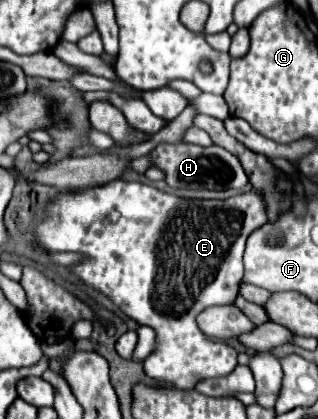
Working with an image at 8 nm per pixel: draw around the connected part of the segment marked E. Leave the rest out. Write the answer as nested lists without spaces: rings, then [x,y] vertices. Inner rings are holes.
[[[114,180],[80,192],[56,194],[42,208],[42,218],[32,232],[50,252],[84,254],[86,260],[68,270],[90,288],[108,296],[128,318],[156,332],[156,348],[142,362],[148,378],[172,384],[178,390],[192,390],[200,380],[228,376],[236,368],[236,350],[200,332],[196,316],[210,306],[234,304],[244,274],[242,254],[246,240],[266,222],[264,200],[254,190],[232,196],[230,200],[190,200],[162,192],[150,184]]]

